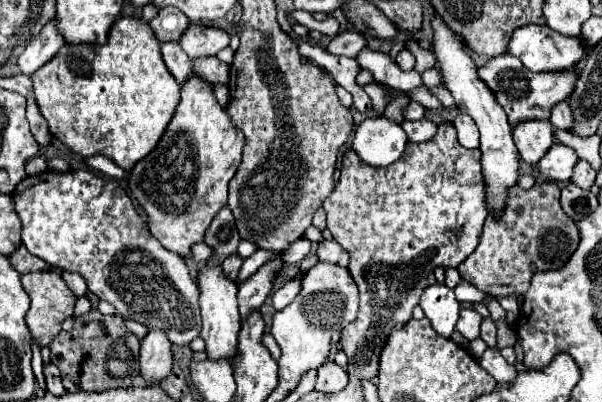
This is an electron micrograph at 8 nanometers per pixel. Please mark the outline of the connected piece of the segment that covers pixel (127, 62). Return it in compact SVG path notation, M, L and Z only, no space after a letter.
M120 18L114 22L112 30L110 30L110 36L108 36L108 42L104 46L98 46L98 44L64 44L58 54L46 62L42 68L38 68L38 72L34 72L32 76L32 82L34 82L34 96L36 96L36 102L38 102L38 108L42 112L42 116L46 118L48 122L48 128L50 128L50 134L54 138L58 138L62 144L66 144L70 150L74 150L76 154L84 156L84 158L90 158L90 156L96 156L96 154L102 154L102 156L108 156L110 160L114 160L120 168L124 168L126 172L132 170L132 166L142 160L160 140L166 124L170 122L178 102L180 102L180 84L174 80L174 76L168 72L164 60L162 60L162 54L160 54L160 42L158 38L154 36L150 24L146 20L140 20L140 18Z

